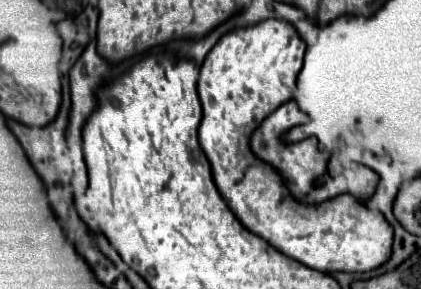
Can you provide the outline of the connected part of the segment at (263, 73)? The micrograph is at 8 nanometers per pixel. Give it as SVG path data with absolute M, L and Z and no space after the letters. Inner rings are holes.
M264 19L254 25L226 33L206 55L200 69L198 95L204 109L204 117L198 129L200 147L212 165L214 183L220 195L248 231L266 239L274 249L288 255L290 259L296 259L298 263L322 273L374 271L390 259L394 241L394 231L384 219L384 215L380 215L380 211L372 211L366 205L356 203L352 195L340 195L320 205L296 203L288 193L288 189L280 185L280 177L276 177L276 171L272 171L272 167L256 159L248 147L250 135L260 125L260 121L266 115L270 115L276 107L292 99L296 79L304 63L304 51L306 51L304 39L296 31L296 27L284 19Z

